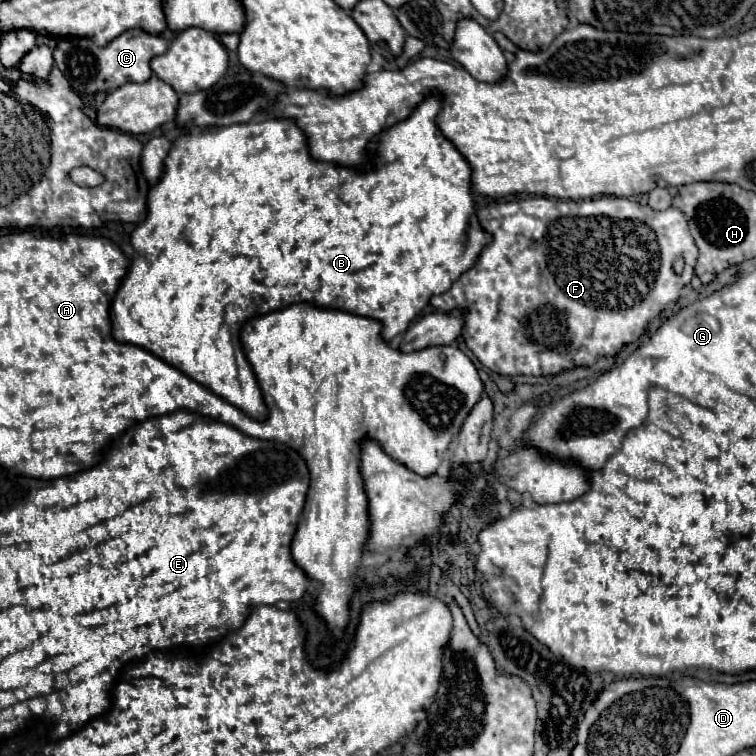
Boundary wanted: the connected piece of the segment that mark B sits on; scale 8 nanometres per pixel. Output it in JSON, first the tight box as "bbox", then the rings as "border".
{"bbox":[111,93,491,419],"border":[[[431,93],[425,97],[413,113],[403,119],[401,123],[395,123],[393,127],[381,131],[377,135],[377,141],[369,141],[367,153],[371,155],[371,161],[367,161],[363,167],[345,167],[337,163],[317,161],[309,153],[307,135],[297,125],[295,119],[261,119],[261,121],[249,121],[249,123],[237,123],[229,127],[205,127],[189,131],[175,139],[169,155],[163,161],[163,175],[161,179],[151,187],[147,197],[147,219],[143,225],[139,225],[133,235],[131,243],[135,247],[131,267],[127,277],[123,279],[113,305],[111,305],[111,321],[113,321],[113,339],[125,341],[131,345],[139,345],[153,353],[155,357],[167,361],[171,367],[179,369],[193,381],[205,385],[215,395],[223,397],[237,409],[245,411],[247,415],[261,419],[267,413],[267,407],[263,405],[263,395],[259,389],[259,383],[255,379],[255,373],[243,353],[239,331],[241,323],[247,321],[257,313],[267,313],[275,309],[283,309],[291,303],[313,303],[317,307],[327,309],[343,309],[355,315],[371,317],[383,323],[383,339],[391,341],[397,333],[405,331],[409,323],[417,317],[417,313],[423,311],[423,307],[429,303],[433,295],[445,293],[455,279],[459,279],[461,273],[471,269],[481,251],[491,243],[491,233],[487,233],[477,217],[477,207],[473,199],[473,185],[471,185],[471,165],[467,159],[457,151],[457,147],[441,133],[441,129],[435,123],[435,117],[439,115],[443,107],[443,97],[439,93]]]}

